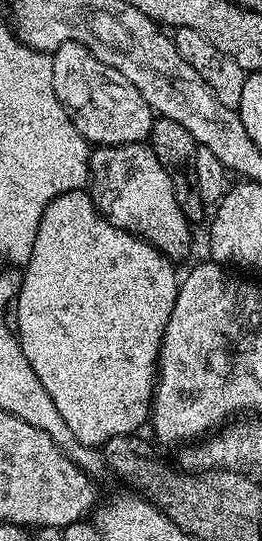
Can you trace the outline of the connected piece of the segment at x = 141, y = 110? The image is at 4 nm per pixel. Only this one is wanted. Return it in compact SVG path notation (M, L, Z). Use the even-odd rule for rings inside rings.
M64 43L54 52L51 52L52 68L54 69L54 93L58 101L66 109L74 129L80 138L88 140L89 144L96 147L117 147L131 143L144 143L151 136L154 112L152 107L142 97L142 93L118 69L103 63L90 49L80 43Z

